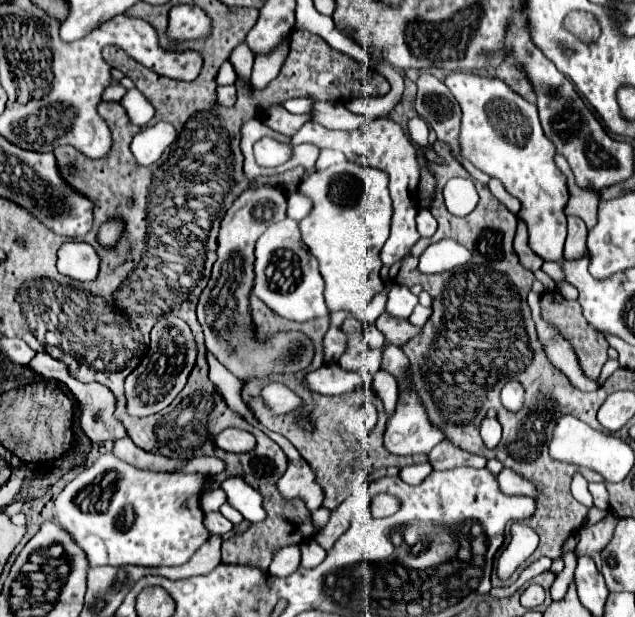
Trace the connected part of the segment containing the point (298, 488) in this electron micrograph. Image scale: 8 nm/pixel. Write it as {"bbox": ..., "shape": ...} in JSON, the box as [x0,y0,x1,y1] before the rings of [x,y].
{"bbox":[264,430,322,512],"shape":[[[264,430],[264,432],[284,450],[288,458],[288,468],[284,476],[278,480],[278,492],[282,494],[284,500],[300,498],[310,512],[316,512],[322,504],[322,488],[314,482],[314,472],[304,462],[300,452],[284,436],[272,430]]]}

